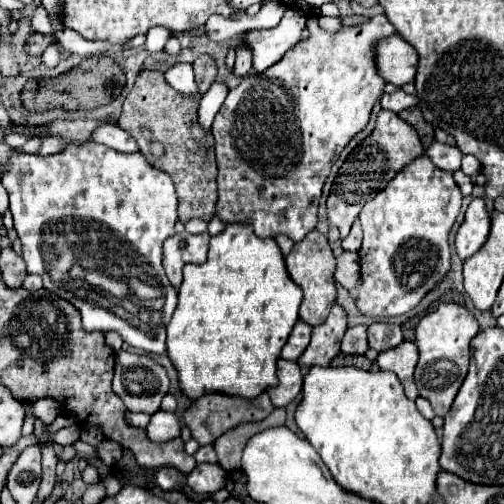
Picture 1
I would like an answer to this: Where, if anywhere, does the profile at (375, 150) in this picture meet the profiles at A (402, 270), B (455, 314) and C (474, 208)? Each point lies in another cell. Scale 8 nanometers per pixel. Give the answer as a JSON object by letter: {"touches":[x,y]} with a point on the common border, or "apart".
{"A":{"touches":[387,183]},"B":"apart","C":"apart"}

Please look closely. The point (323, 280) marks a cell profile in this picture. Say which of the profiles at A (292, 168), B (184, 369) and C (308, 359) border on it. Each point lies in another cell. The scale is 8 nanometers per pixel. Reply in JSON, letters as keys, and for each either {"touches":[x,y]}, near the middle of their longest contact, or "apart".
{"A":{"touches":[305,236]},"B":{"touches":[295,284]},"C":{"touches":[326,318]}}

